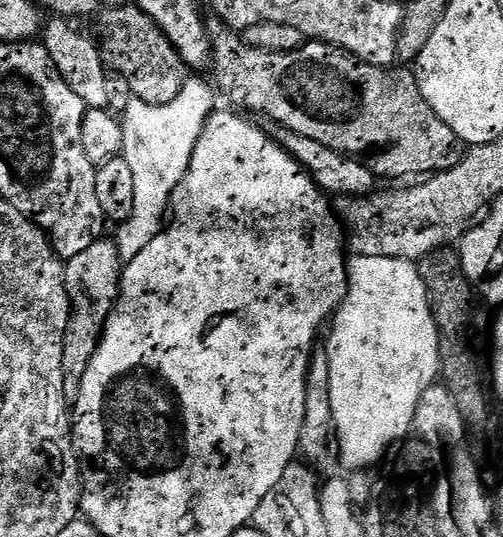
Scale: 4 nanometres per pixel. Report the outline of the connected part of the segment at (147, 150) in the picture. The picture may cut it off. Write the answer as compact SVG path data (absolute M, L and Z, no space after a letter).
M195 76L188 77L183 88L173 102L163 105L147 104L143 101L131 100L123 113L123 155L132 167L134 184L133 214L118 225L115 241L119 245L119 254L125 262L130 262L141 250L156 239L162 231L170 207L170 201L176 186L181 183L191 166L192 154L200 140L200 134L214 111L216 89L208 82Z

